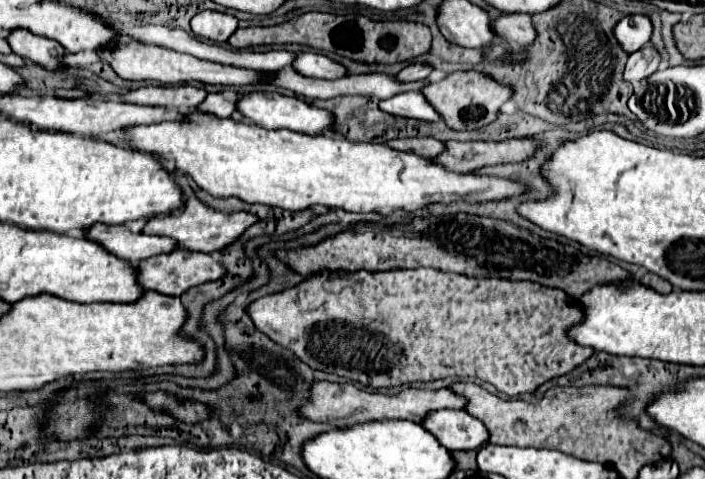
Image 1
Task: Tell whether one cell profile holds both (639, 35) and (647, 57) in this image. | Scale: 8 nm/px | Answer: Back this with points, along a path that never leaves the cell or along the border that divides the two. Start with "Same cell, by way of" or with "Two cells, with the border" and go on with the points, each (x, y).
Two cells, with the border (628, 54), (634, 53), (635, 51), (642, 49), (646, 44), (649, 43)

